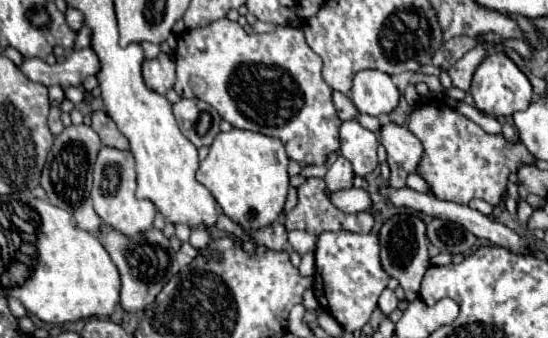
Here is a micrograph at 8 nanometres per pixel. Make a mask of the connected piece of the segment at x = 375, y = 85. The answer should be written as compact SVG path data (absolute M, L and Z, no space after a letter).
M377 69L359 71L353 77L351 101L359 113L383 117L391 113L399 103L399 91L387 73Z

